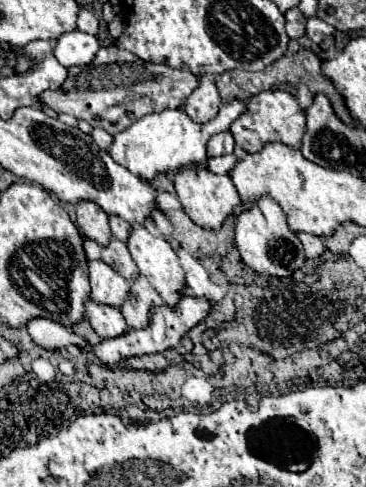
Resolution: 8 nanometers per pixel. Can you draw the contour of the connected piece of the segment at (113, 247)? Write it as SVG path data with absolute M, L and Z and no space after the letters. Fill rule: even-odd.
M85 239L85 253L89 259L99 259L99 261L105 261L107 265L115 267L115 271L121 277L125 277L129 283L133 283L139 277L137 265L133 263L127 245L121 243L119 239L111 239L109 247L101 247L101 245L93 243L91 239Z

